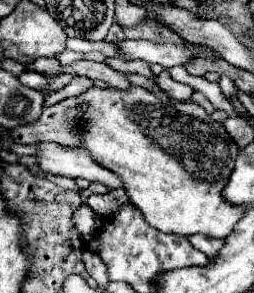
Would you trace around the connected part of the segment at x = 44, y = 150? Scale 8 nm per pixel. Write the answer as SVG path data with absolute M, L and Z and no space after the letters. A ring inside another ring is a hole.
M44 142L40 144L38 156L40 156L40 168L54 176L70 176L74 180L100 182L108 188L122 188L120 176L100 166L82 148L68 148L62 144Z

